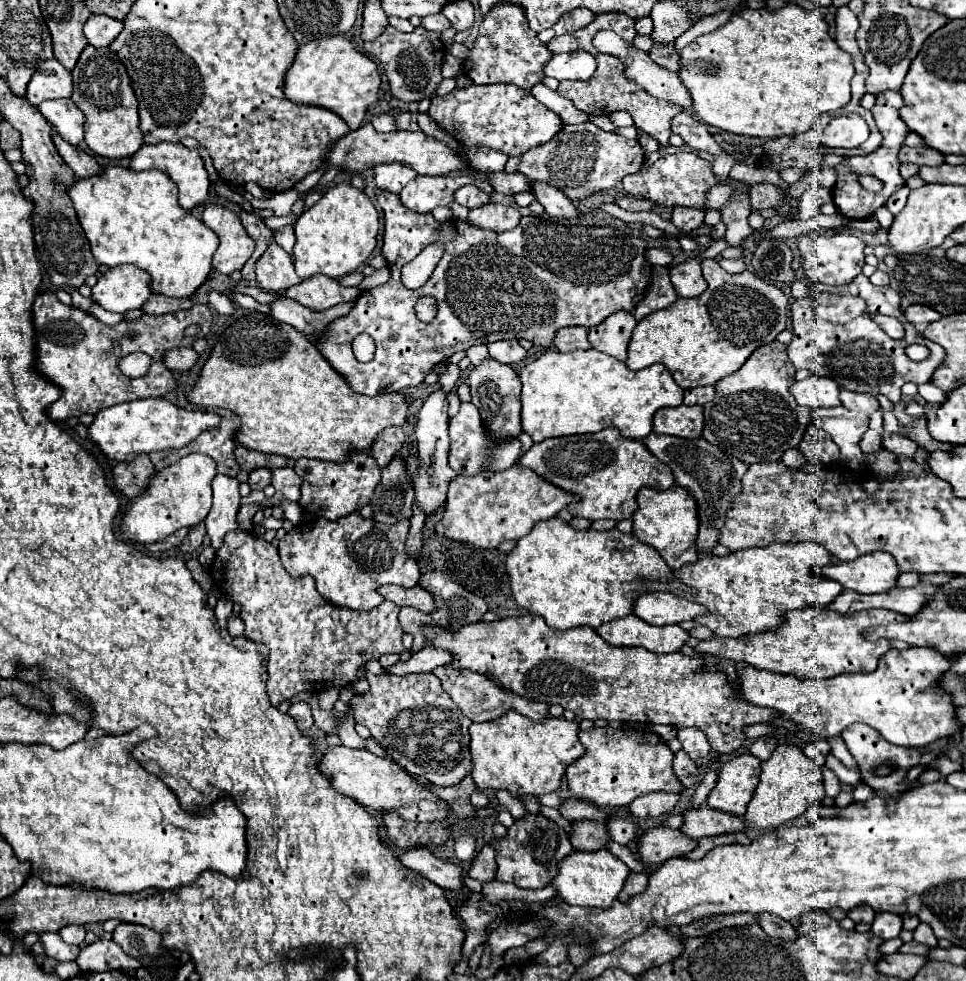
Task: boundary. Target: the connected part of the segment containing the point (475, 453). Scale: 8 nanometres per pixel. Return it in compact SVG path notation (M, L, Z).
M461 403L461 409L455 417L449 421L449 435L451 435L451 453L449 453L449 465L459 475L477 475L481 471L503 471L517 463L517 457L521 453L521 441L501 441L491 443L489 433L483 427L483 421L477 413L477 407L473 403Z

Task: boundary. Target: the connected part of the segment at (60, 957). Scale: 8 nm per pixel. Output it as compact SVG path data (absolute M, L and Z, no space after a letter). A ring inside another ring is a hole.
M41 933L41 941L45 953L57 961L75 961L79 955L79 947L61 941L59 933Z

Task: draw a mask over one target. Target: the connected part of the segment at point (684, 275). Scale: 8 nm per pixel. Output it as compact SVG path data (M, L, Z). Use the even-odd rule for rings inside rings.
M724 238L712 241L707 250L692 258L691 261L673 265L669 275L671 275L671 283L677 291L677 295L685 297L685 299L693 299L697 295L701 295L707 289L707 281L701 275L701 262L707 258L715 258L728 246L727 243L724 247Z

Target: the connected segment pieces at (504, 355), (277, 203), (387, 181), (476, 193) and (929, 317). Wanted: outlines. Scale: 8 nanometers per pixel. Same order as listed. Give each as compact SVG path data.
M501 340L497 343L489 343L487 345L489 349L489 355L499 361L499 363L507 363L507 365L513 365L513 363L519 363L525 359L527 351L517 343L517 340Z
M289 189L275 193L274 196L268 200L261 200L253 198L250 203L253 209L272 209L275 216L285 216L291 213L293 204L302 196L302 193L295 189Z
M383 163L375 167L375 183L379 189L399 193L409 181L417 177L417 171L413 171L407 165L401 163Z
M465 185L465 187L457 189L455 201L457 201L459 205L465 205L467 209L475 209L475 207L481 207L481 205L489 203L491 197L489 197L487 193L483 193L481 189L477 189L475 185Z
M909 305L905 309L905 317L915 325L915 323L931 323L931 321L937 321L941 315L935 309L929 309L925 305Z

